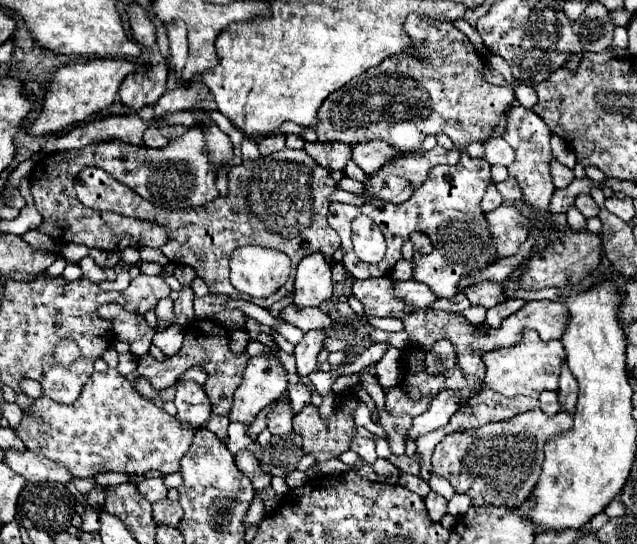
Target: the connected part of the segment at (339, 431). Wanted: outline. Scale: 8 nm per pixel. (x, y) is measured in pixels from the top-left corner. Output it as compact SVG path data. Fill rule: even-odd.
M346 390L344 394L338 394L338 404L334 406L332 414L328 418L320 416L320 408L314 406L312 402L306 404L296 416L294 416L294 432L302 436L302 448L304 454L310 454L316 458L316 462L324 462L330 458L338 458L342 452L350 450L350 442L356 436L356 424L352 420L352 412L356 410L360 398L352 392Z

